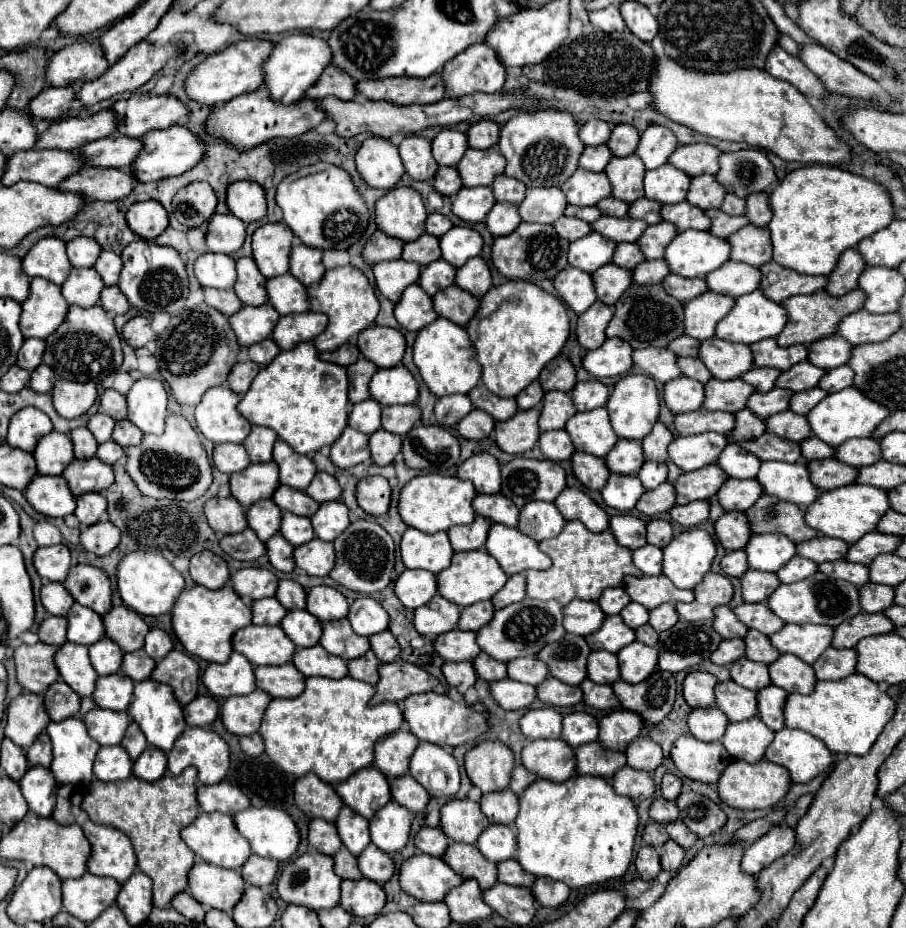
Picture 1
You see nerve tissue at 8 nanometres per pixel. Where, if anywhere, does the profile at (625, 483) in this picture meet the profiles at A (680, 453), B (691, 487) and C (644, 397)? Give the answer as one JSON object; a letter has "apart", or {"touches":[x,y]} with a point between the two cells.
{"A":"apart","B":"apart","C":"apart"}

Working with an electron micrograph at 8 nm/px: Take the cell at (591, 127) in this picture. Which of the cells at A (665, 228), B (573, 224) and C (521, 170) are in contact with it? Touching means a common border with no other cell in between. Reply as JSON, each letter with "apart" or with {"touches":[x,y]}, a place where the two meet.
{"A":"apart","B":"apart","C":{"touches":[579,137]}}

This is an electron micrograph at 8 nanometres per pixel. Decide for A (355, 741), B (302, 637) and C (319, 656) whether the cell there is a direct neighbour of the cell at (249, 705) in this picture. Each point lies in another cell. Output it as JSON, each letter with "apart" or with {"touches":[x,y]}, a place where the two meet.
{"A":{"touches":[263,714]},"B":"apart","C":"apart"}

